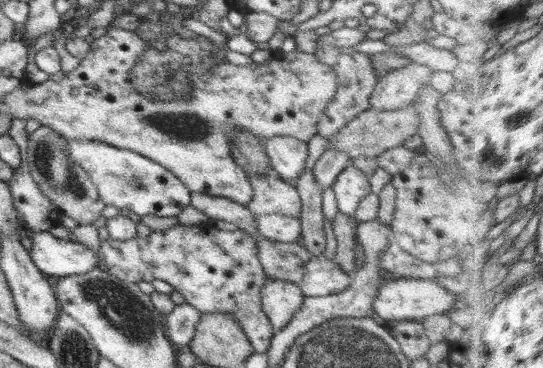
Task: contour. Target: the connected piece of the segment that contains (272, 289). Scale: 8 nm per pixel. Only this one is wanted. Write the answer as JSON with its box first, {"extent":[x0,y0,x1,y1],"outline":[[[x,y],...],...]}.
{"extent":[260,278,302,333],"outline":[[[266,278],[266,283],[260,287],[260,300],[274,333],[284,328],[292,315],[300,310],[302,299],[300,285],[284,279]]]}

